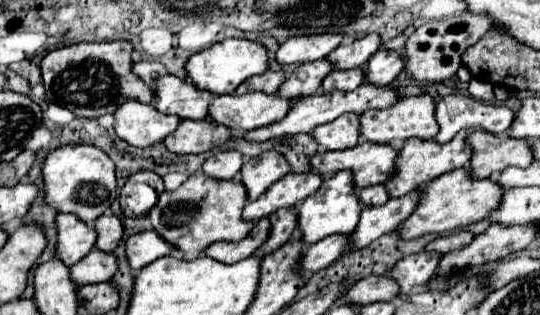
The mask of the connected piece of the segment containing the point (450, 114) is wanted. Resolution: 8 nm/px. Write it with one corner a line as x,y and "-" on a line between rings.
447,94
439,100
435,116
441,126
435,140
443,144
449,142
459,130
473,130
477,126
491,134
503,136
511,128
515,112
507,106
485,104
465,94

